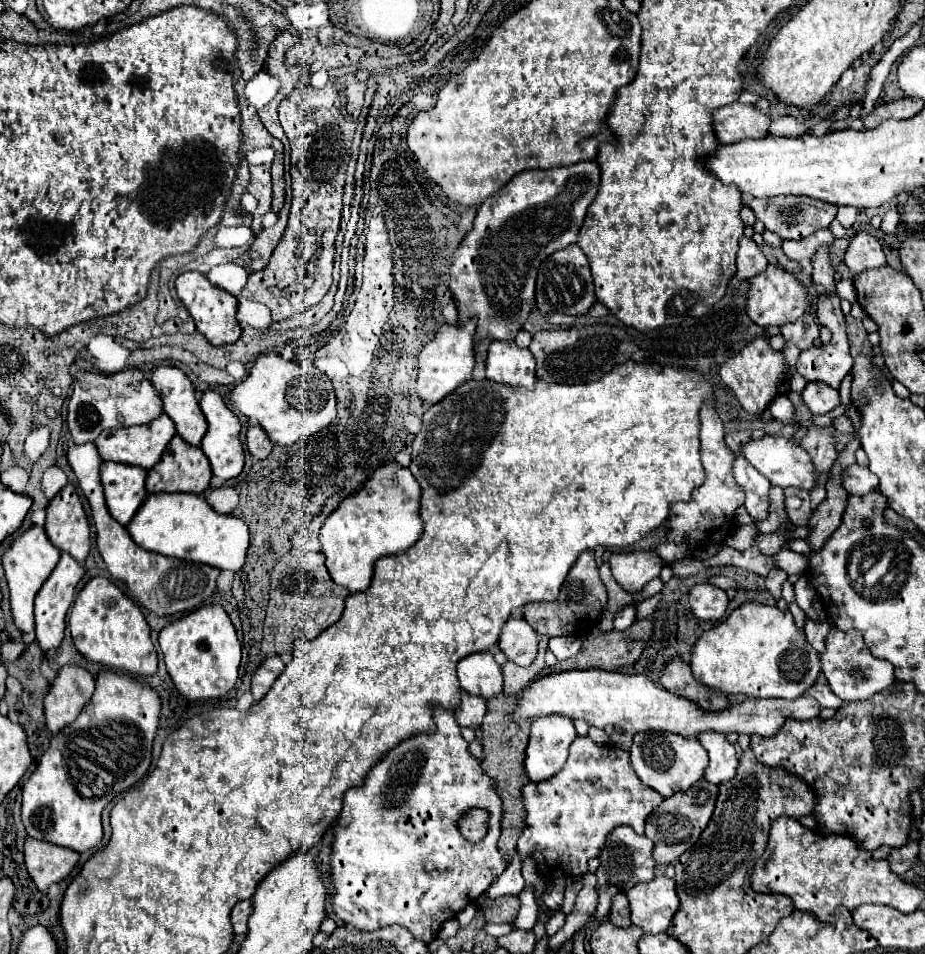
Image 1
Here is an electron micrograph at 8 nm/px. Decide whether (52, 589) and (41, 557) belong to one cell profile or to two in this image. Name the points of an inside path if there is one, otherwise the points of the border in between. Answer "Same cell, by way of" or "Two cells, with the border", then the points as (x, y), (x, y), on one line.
Two cells, with the border (35, 630), (35, 598), (40, 592), (42, 585), (46, 582), (46, 579), (50, 577), (50, 573), (56, 568), (61, 552)

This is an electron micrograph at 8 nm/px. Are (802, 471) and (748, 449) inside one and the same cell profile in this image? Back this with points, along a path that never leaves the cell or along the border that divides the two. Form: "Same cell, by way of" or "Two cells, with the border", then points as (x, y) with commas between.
Same cell, by way of (775, 456)

